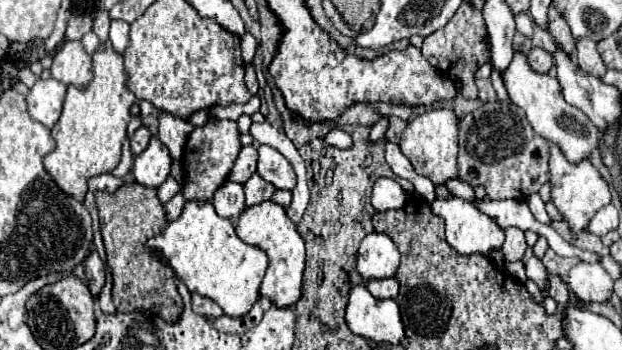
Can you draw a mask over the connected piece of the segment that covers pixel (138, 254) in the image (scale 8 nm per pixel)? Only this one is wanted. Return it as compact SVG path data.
M129 182L113 194L97 192L95 198L99 208L103 244L107 250L107 266L113 274L113 304L117 306L117 310L151 310L167 322L177 320L183 308L183 300L175 286L175 274L161 260L161 256L147 246L147 240L155 234L161 234L167 226L165 210L157 200L157 192L137 182Z

